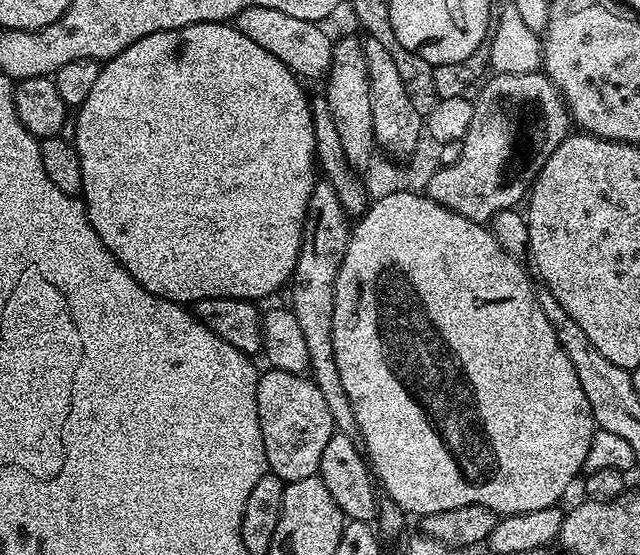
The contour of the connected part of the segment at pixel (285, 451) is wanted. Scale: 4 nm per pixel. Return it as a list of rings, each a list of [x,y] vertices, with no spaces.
[[[272,368],[266,371],[257,379],[257,415],[268,473],[279,476],[284,483],[307,480],[307,476],[317,474],[323,448],[335,433],[327,400],[323,400],[323,392],[319,392],[312,377]]]

